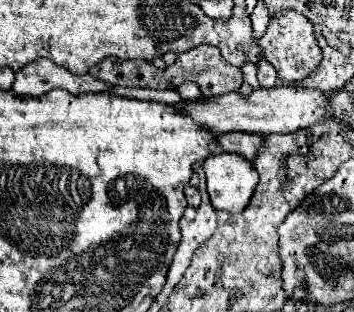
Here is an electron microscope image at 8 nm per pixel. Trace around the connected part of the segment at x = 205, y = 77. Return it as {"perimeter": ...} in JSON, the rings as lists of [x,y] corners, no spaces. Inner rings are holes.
{"perimeter":[[[201,44],[179,54],[177,62],[167,66],[163,74],[171,88],[177,88],[187,80],[197,82],[203,96],[235,92],[243,84],[242,71],[225,62],[217,47],[209,44]]]}

